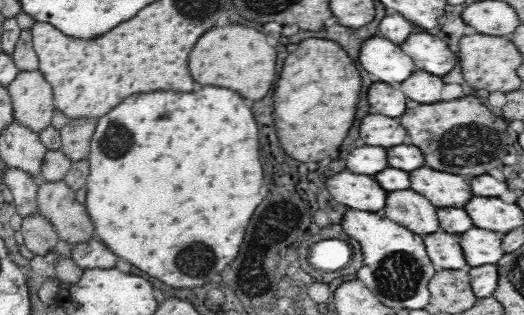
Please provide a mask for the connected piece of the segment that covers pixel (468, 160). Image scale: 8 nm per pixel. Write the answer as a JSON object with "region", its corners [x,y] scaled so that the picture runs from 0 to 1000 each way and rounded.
{"region":[[[884,305],[859,324],[802,330],[794,343],[779,343],[779,356],[771,356],[760,381],[779,413],[786,457],[805,476],[813,521],[840,546],[874,559],[922,556],[947,527],[958,527],[954,508],[969,483],[969,394],[954,368],[939,362],[905,305]]]}

